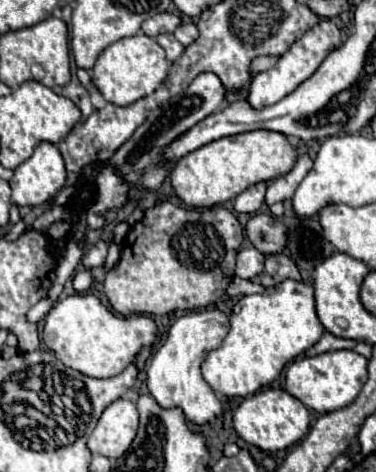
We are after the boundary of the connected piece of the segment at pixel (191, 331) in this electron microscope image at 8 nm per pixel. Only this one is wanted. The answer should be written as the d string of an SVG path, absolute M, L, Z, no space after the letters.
M219 308L189 312L175 320L175 324L169 328L167 338L153 352L151 364L147 368L147 388L163 408L181 406L185 418L195 424L211 422L215 418L215 412L221 412L221 402L201 376L201 362L215 346L219 346L219 342L223 342L227 332L229 318Z

